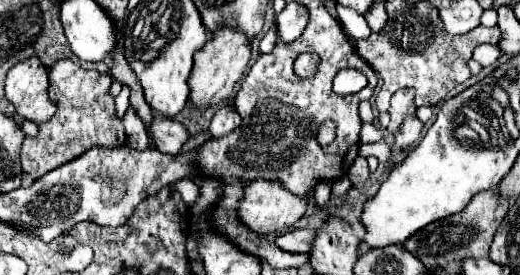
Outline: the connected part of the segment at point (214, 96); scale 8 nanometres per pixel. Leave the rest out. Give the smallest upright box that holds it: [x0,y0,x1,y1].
[189,26,251,106]

